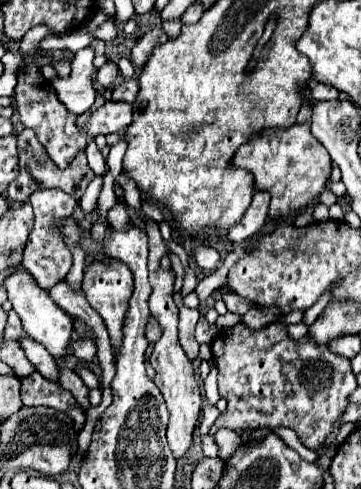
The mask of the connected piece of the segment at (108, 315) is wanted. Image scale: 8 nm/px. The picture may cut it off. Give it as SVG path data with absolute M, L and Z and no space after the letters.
M114 259L114 263L110 265L102 265L98 261L94 261L86 273L84 273L84 281L82 281L82 291L88 299L88 303L92 305L92 309L98 311L98 315L102 317L104 325L108 327L108 335L110 335L110 343L114 349L114 357L118 357L118 351L122 347L122 323L126 319L126 311L128 311L128 299L132 295L132 273L130 269L120 263L118 259Z

